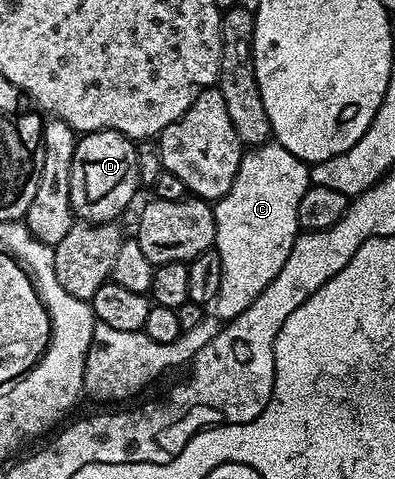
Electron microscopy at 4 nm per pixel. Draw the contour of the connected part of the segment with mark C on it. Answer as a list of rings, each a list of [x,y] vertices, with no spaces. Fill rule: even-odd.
[[[269,141],[243,154],[232,187],[213,208],[216,223],[214,248],[220,255],[221,277],[220,289],[217,291],[217,299],[212,303],[212,310],[214,309],[220,320],[234,320],[239,317],[259,297],[260,291],[279,274],[300,232],[296,219],[297,208],[311,184],[307,162],[298,160],[278,142]]]

